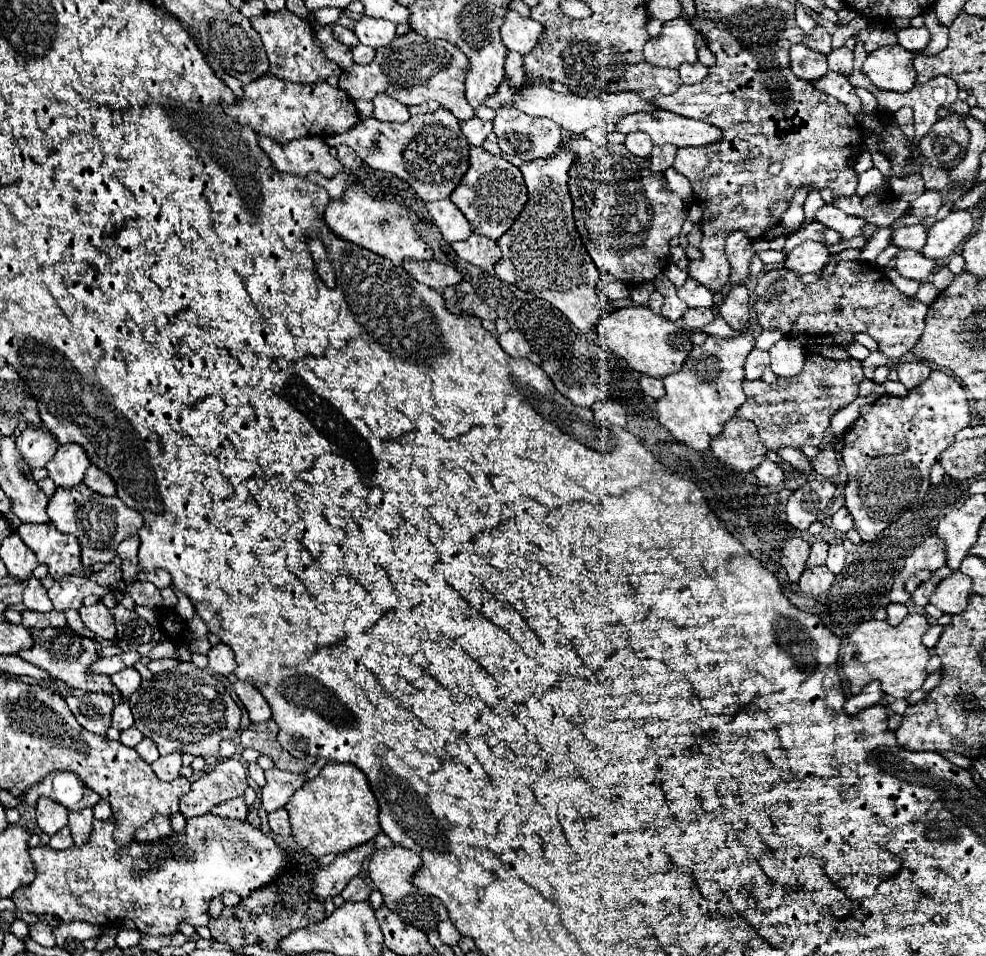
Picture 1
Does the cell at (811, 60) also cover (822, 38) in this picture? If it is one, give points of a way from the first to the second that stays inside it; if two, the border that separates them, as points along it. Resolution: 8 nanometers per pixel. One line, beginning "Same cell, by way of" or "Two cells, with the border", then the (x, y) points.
Two cells, with the border (812, 47), (815, 51), (820, 51), (821, 53), (824, 53), (827, 56)

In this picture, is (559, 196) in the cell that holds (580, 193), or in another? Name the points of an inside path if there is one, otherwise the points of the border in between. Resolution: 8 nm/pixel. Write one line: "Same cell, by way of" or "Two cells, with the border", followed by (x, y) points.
Two cells, with the border (576, 159), (568, 172), (568, 190), (572, 199), (574, 222), (587, 253), (600, 271)

